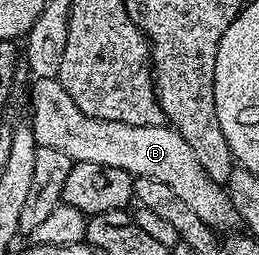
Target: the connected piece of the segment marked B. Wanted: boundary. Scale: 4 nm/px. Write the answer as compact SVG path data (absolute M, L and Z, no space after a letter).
M36 78L29 87L29 107L30 103L32 115L29 125L38 146L58 149L65 154L65 157L69 157L72 163L93 161L93 165L113 165L115 169L125 169L132 177L156 179L161 181L161 185L169 185L169 189L173 189L173 193L177 193L177 197L181 197L181 201L185 201L185 205L189 205L189 209L193 209L193 213L197 213L197 217L201 217L201 221L205 221L210 227L222 229L222 227L240 226L238 211L234 208L226 186L213 181L213 177L209 177L209 173L205 173L205 169L201 165L197 153L189 145L189 141L185 141L185 137L181 137L181 133L177 133L174 127L170 125L162 127L125 125L121 121L105 121L89 117L85 113L81 113L81 109L77 109L73 97L69 97L69 93L65 93L58 78Z

